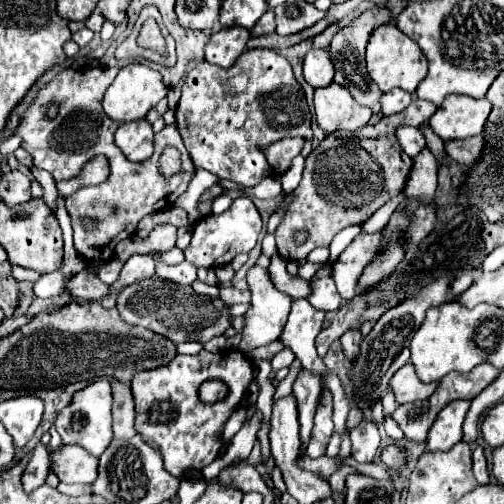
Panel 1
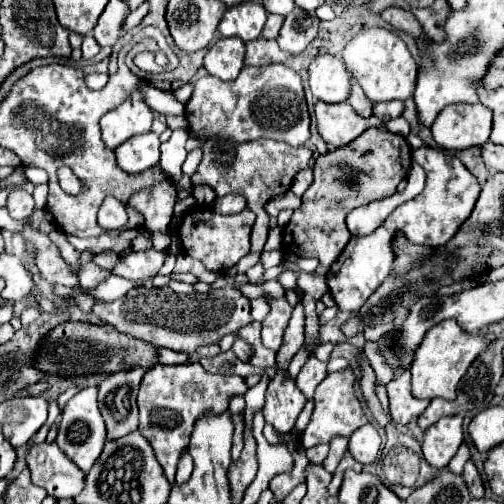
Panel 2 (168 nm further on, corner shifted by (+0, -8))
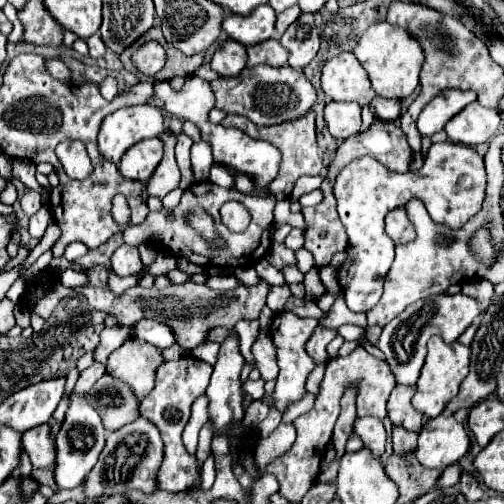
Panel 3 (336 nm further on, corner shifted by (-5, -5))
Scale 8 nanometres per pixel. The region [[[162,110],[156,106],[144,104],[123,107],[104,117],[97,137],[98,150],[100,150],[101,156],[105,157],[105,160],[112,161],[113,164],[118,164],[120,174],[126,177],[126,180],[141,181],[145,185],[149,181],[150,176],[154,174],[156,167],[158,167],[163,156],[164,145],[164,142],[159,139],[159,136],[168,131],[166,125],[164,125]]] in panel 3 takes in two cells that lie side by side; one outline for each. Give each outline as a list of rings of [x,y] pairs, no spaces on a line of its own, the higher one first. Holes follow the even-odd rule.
[[[150,104],[123,107],[104,117],[97,137],[98,150],[105,160],[119,164],[132,145],[148,138],[159,138],[168,131],[163,109]]]
[[[148,138],[132,145],[118,164],[121,176],[147,184],[162,159],[163,145],[159,138]]]

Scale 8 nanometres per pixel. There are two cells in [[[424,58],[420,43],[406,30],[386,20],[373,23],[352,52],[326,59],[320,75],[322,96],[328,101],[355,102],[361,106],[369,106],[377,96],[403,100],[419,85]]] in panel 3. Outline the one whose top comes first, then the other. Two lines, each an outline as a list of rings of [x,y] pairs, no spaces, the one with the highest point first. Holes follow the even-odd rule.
[[[386,20],[370,25],[351,53],[366,70],[377,96],[403,100],[419,85],[419,76],[425,58],[420,43],[406,30],[391,25]]]
[[[342,52],[326,59],[321,69],[320,86],[322,96],[328,101],[369,106],[377,97],[366,70],[351,52]]]

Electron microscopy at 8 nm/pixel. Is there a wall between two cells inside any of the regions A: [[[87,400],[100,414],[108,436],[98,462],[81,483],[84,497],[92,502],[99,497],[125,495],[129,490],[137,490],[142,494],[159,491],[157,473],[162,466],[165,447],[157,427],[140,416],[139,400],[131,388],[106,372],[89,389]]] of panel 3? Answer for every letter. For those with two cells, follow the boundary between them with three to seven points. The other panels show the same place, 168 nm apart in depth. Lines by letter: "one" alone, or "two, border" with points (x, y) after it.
A: two, border (140, 416), (132, 422), (128, 422), (108, 433)

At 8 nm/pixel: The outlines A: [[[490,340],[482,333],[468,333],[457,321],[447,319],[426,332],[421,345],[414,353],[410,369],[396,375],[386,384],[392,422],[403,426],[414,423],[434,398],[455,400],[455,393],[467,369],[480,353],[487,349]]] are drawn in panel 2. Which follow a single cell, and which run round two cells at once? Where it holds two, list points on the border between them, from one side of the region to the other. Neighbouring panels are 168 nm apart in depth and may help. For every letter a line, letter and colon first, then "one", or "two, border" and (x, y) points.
A: two, border (410, 369), (410, 392), (416, 398), (427, 398), (430, 400)

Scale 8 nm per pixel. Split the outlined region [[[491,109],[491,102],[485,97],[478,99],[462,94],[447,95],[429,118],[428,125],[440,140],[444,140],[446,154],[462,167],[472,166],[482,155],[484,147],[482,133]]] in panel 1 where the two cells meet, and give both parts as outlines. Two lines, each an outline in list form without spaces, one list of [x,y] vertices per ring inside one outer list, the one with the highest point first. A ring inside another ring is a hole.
[[[447,95],[429,118],[428,125],[444,142],[482,135],[491,109],[491,102],[485,97]]]
[[[482,135],[465,139],[448,140],[445,142],[446,154],[451,156],[460,166],[472,166],[482,155],[484,138]]]

